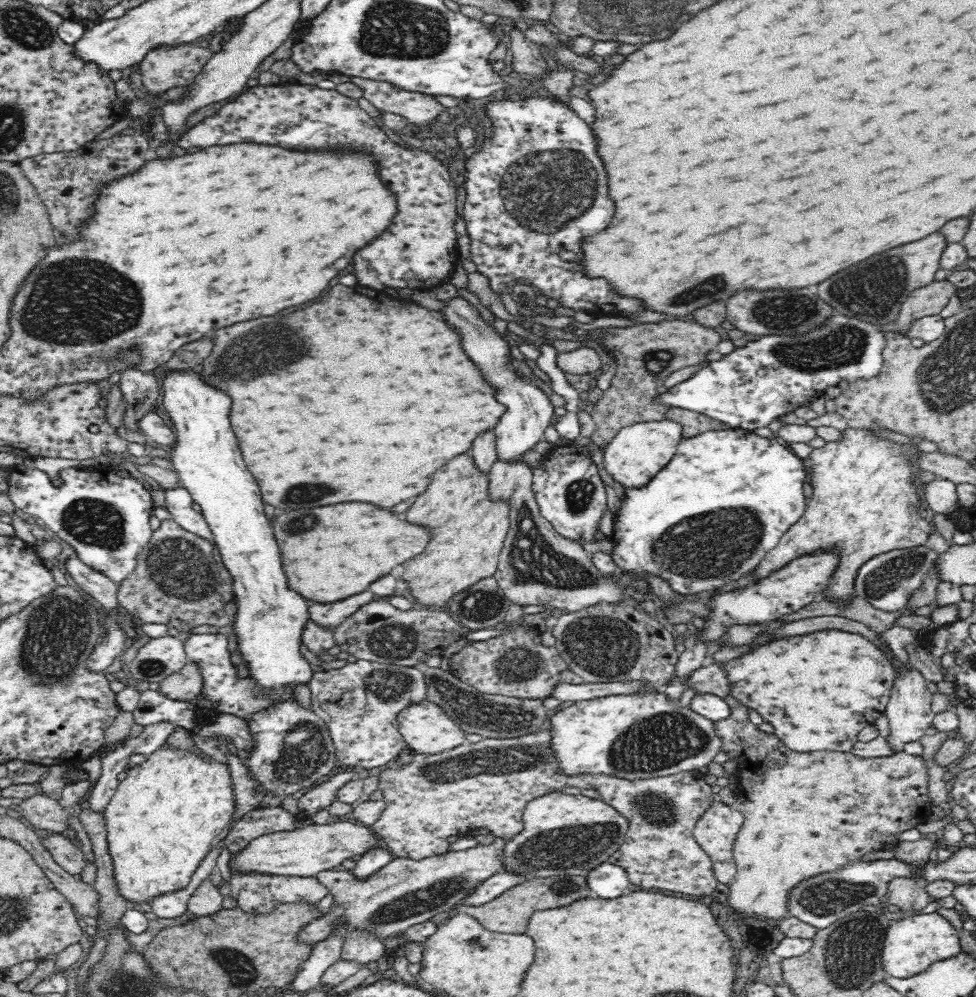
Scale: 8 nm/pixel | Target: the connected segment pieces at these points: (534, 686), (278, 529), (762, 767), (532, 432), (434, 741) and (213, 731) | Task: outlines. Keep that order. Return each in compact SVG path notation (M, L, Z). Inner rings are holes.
M525 628L485 642L468 643L449 659L449 672L484 696L500 694L522 699L544 699L560 682L560 672L569 669L556 647L542 646L541 636L535 630Z
M362 502L286 512L286 514L276 516L272 525L275 539L282 552L282 564L284 564L284 572L288 576L290 588L300 592L304 599L323 604L342 601L364 592L372 582L390 574L394 566L424 552L424 548L433 537L431 528L428 530L428 528L410 524L406 520L400 520L394 512L386 508L378 508L374 504L362 504Z
M730 695L724 696L724 701L728 703L730 707L730 716L718 721L713 721L713 731L720 738L721 748L720 752L726 753L729 756L730 761L736 763L736 784L734 784L734 790L736 797L732 803L732 807L737 809L744 815L742 826L739 828L734 840L733 857L737 866L736 878L734 884L730 887L730 906L736 908L736 912L748 912L755 914L755 916L763 916L764 918L776 919L786 916L786 896L788 892L796 886L796 884L823 874L823 872L830 872L830 870L836 870L841 868L844 864L861 858L866 852L870 850L883 850L886 848L892 848L899 842L899 834L904 830L910 830L910 828L916 828L918 824L924 824L928 821L928 818L932 814L932 801L928 797L928 767L926 767L926 760L920 756L914 756L906 754L903 750L896 752L896 754L890 757L876 757L876 758L862 758L856 756L851 751L848 752L796 752L790 750L786 745L782 743L776 737L776 734L766 734L760 731L758 725L754 725L748 719L748 707L744 706L740 701L736 700Z
M460 296L452 297L444 301L446 306L442 312L446 316L446 324L454 330L458 330L462 338L462 348L466 356L480 368L482 378L494 386L496 400L506 406L506 412L502 414L500 422L496 424L496 448L500 460L518 460L526 450L530 450L536 442L544 439L544 430L554 422L553 408L550 397L538 388L533 379L520 378L512 366L510 366L510 352L512 343L506 338L494 338L490 324L486 324L480 313L472 303Z
M427 698L408 704L396 715L396 722L403 740L408 748L417 754L438 754L442 750L449 751L466 742L465 733L459 728L447 714L446 711L435 702Z
M216 712L213 723L206 726L198 726L196 733L202 737L232 739L232 746L236 751L243 752L251 746L249 728L246 727L244 719L234 716L229 712Z

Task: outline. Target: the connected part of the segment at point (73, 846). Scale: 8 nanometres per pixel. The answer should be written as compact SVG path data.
M48 831L40 837L40 843L44 849L52 855L58 866L62 867L70 875L81 875L82 870L87 865L87 861L82 855L79 843L64 837L62 833Z

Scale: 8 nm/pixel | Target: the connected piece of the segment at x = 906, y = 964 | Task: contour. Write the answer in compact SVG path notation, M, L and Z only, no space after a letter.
M937 912L916 914L892 921L885 932L881 961L886 974L905 979L924 972L933 962L956 957L960 952L960 932Z

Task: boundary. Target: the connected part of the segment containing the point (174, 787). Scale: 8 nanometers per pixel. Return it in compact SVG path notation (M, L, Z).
M166 742L158 750L154 750L154 752L146 755L145 761L142 763L129 766L126 770L126 777L118 783L116 792L110 798L110 802L106 804L103 813L105 814L109 853L113 860L114 877L116 877L116 883L118 883L119 893L129 902L131 907L145 907L150 902L150 898L154 898L154 896L158 896L162 892L180 890L180 888L188 886L194 871L213 847L212 841L224 830L224 827L227 826L230 820L230 816L234 814L235 798L233 792L229 765L226 762L220 763L216 761L216 759L202 752L198 747L196 749L184 750L178 747L174 748Z

